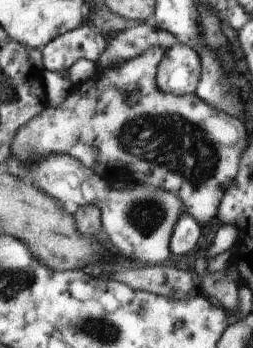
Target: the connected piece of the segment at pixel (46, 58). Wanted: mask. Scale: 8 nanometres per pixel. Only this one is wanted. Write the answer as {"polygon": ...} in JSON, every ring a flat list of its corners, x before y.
{"polygon":[[85,23,56,36,40,49,42,68,65,75,66,69,78,59,96,62,106,45,103,34]]}

